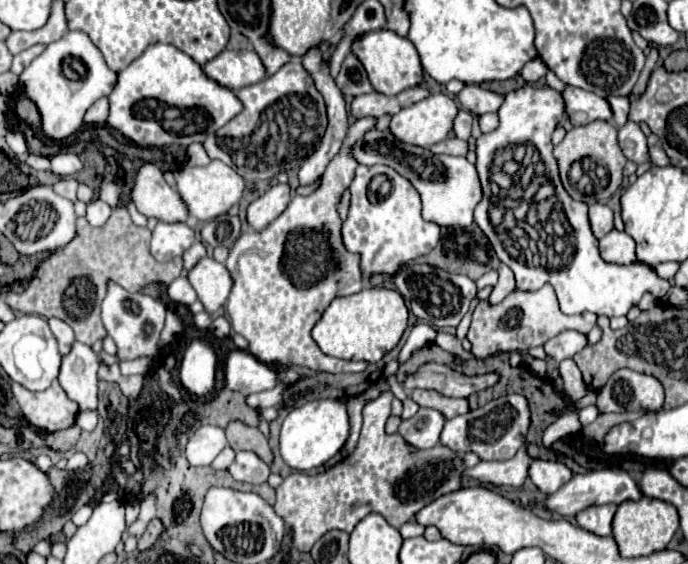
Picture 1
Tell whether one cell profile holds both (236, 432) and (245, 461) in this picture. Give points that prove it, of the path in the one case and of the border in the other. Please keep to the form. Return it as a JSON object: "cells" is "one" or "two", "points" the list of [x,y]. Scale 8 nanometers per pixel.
{"cells":"two","points":[[235,453],[241,451],[254,452],[254,454],[257,454],[264,462],[266,462],[266,464],[271,465]]}

